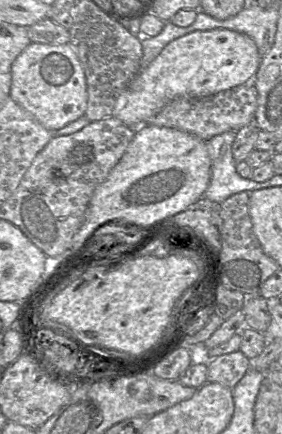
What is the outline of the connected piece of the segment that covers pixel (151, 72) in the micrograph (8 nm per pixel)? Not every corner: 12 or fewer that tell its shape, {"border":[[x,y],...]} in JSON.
{"border":[[229,29],[169,42],[115,105],[129,127],[176,97],[243,85],[254,40]]}

